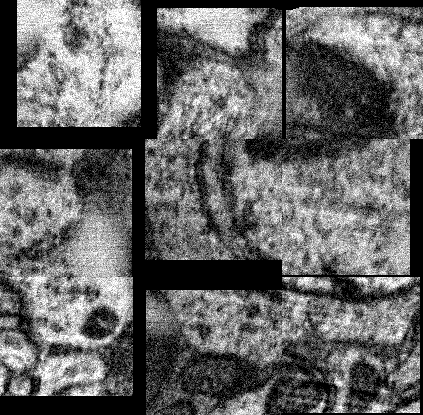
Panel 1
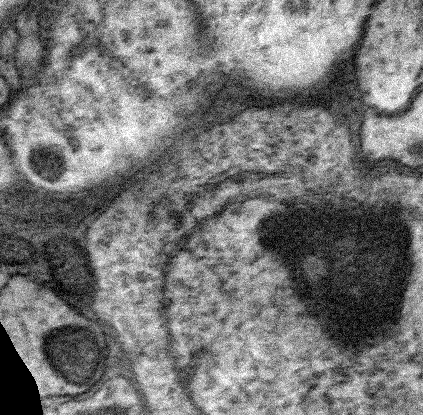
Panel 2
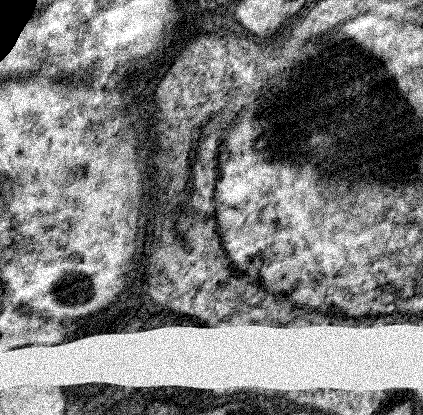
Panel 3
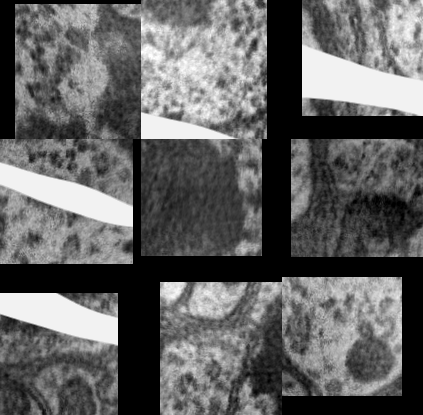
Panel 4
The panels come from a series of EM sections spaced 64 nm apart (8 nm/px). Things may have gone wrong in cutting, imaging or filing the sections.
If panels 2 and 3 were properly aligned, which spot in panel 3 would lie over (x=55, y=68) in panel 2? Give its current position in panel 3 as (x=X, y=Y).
(x=5, y=226)

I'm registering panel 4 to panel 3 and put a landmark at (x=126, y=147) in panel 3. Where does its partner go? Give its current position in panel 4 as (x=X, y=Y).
(x=117, y=182)

